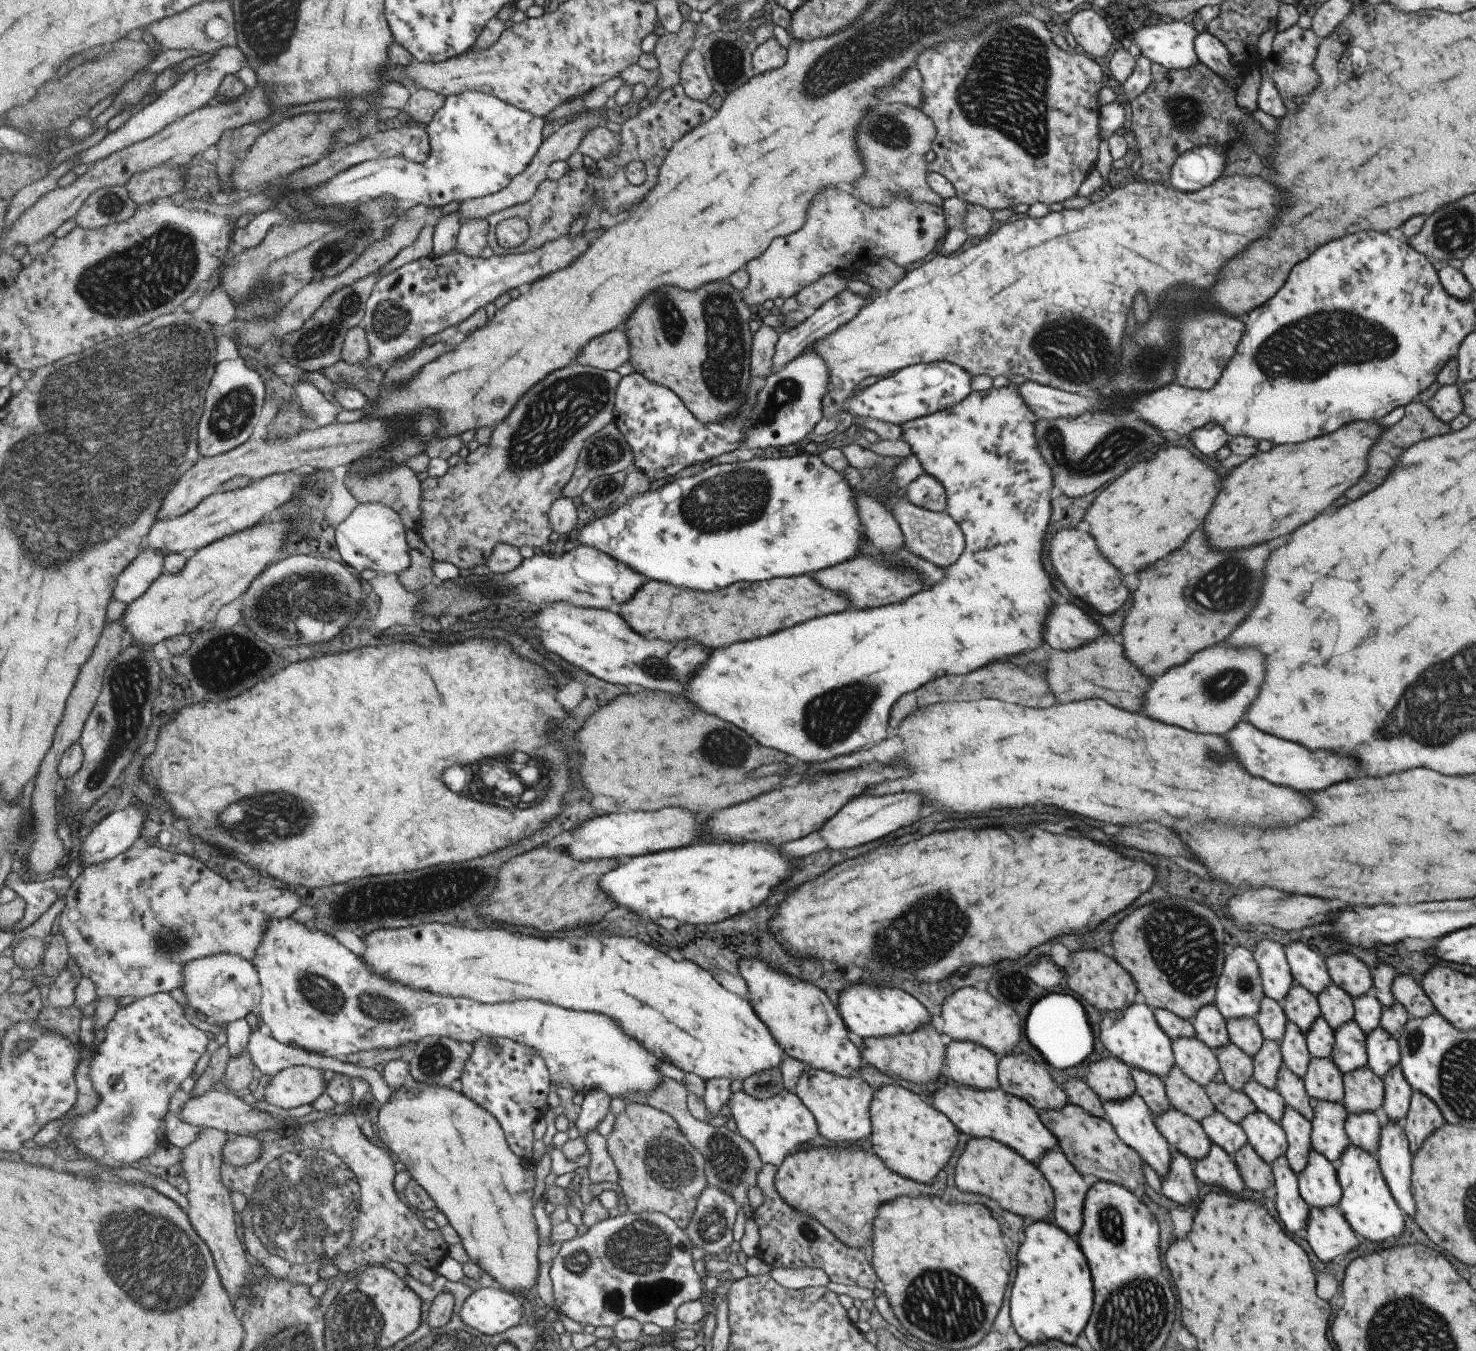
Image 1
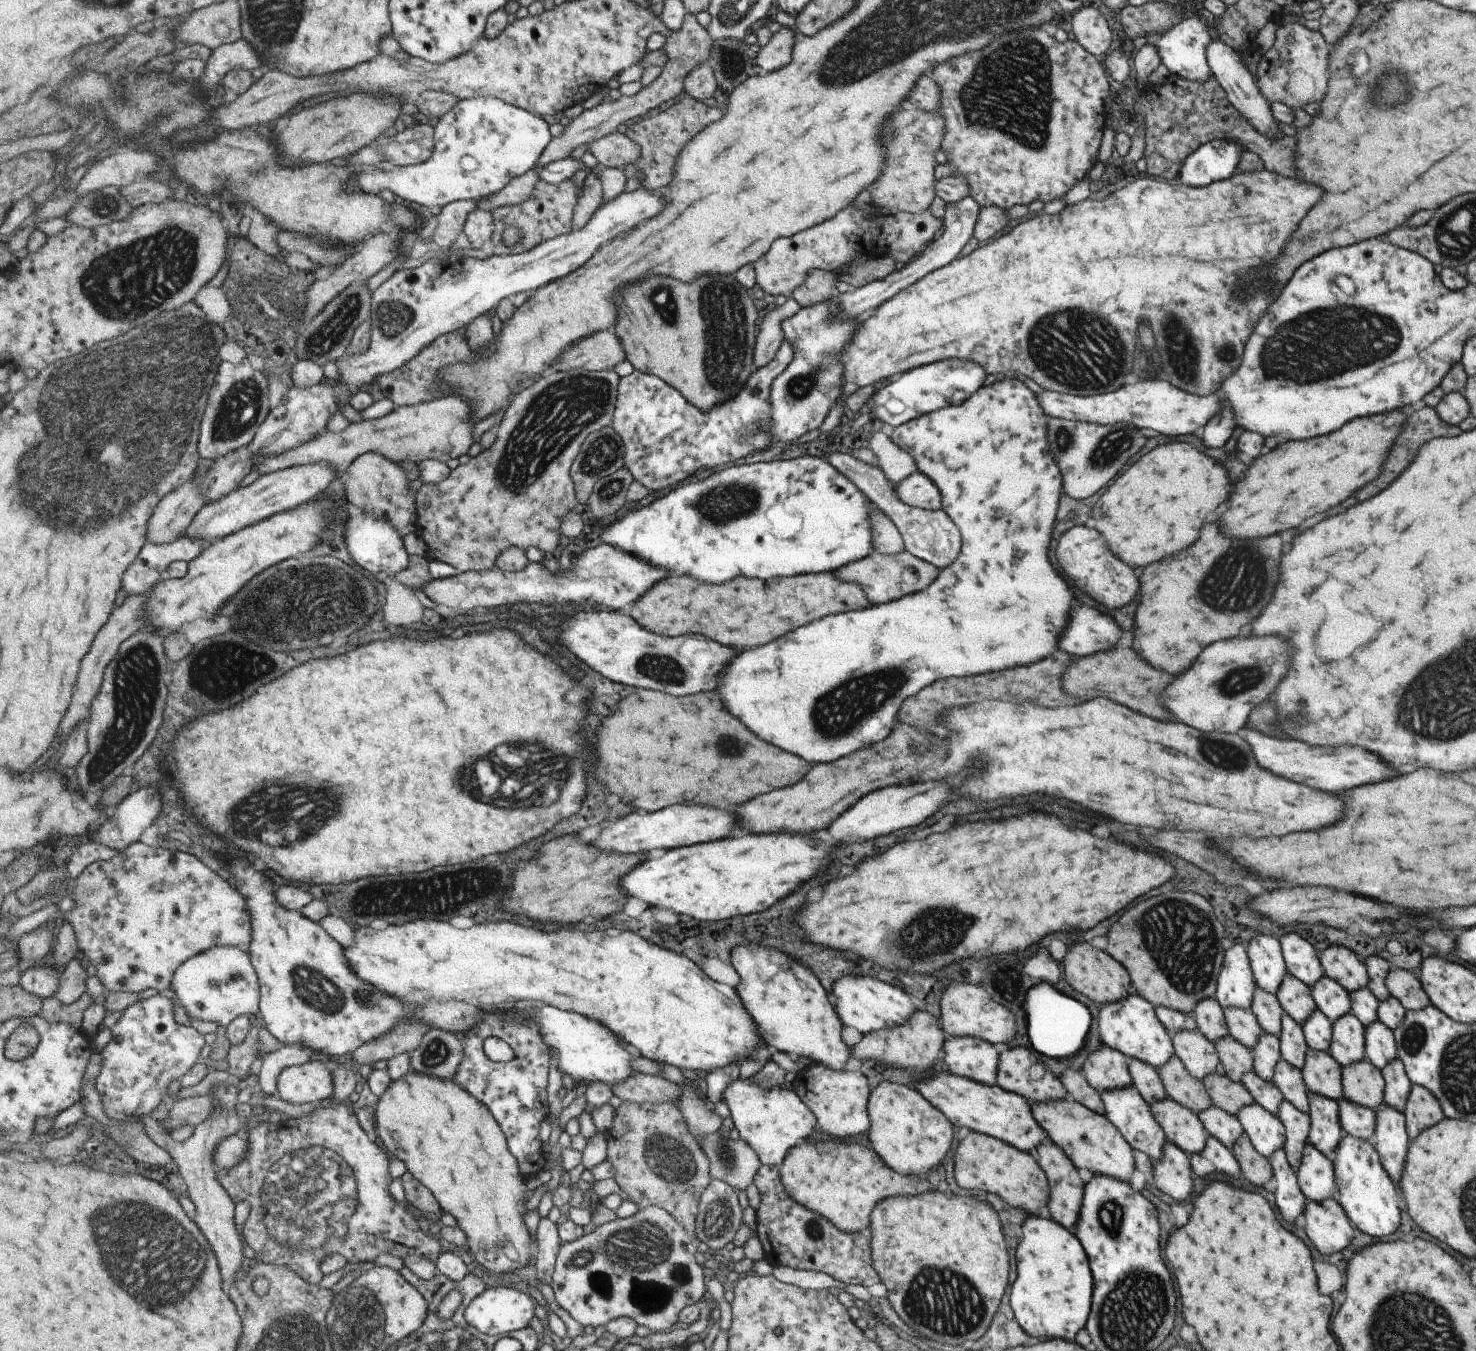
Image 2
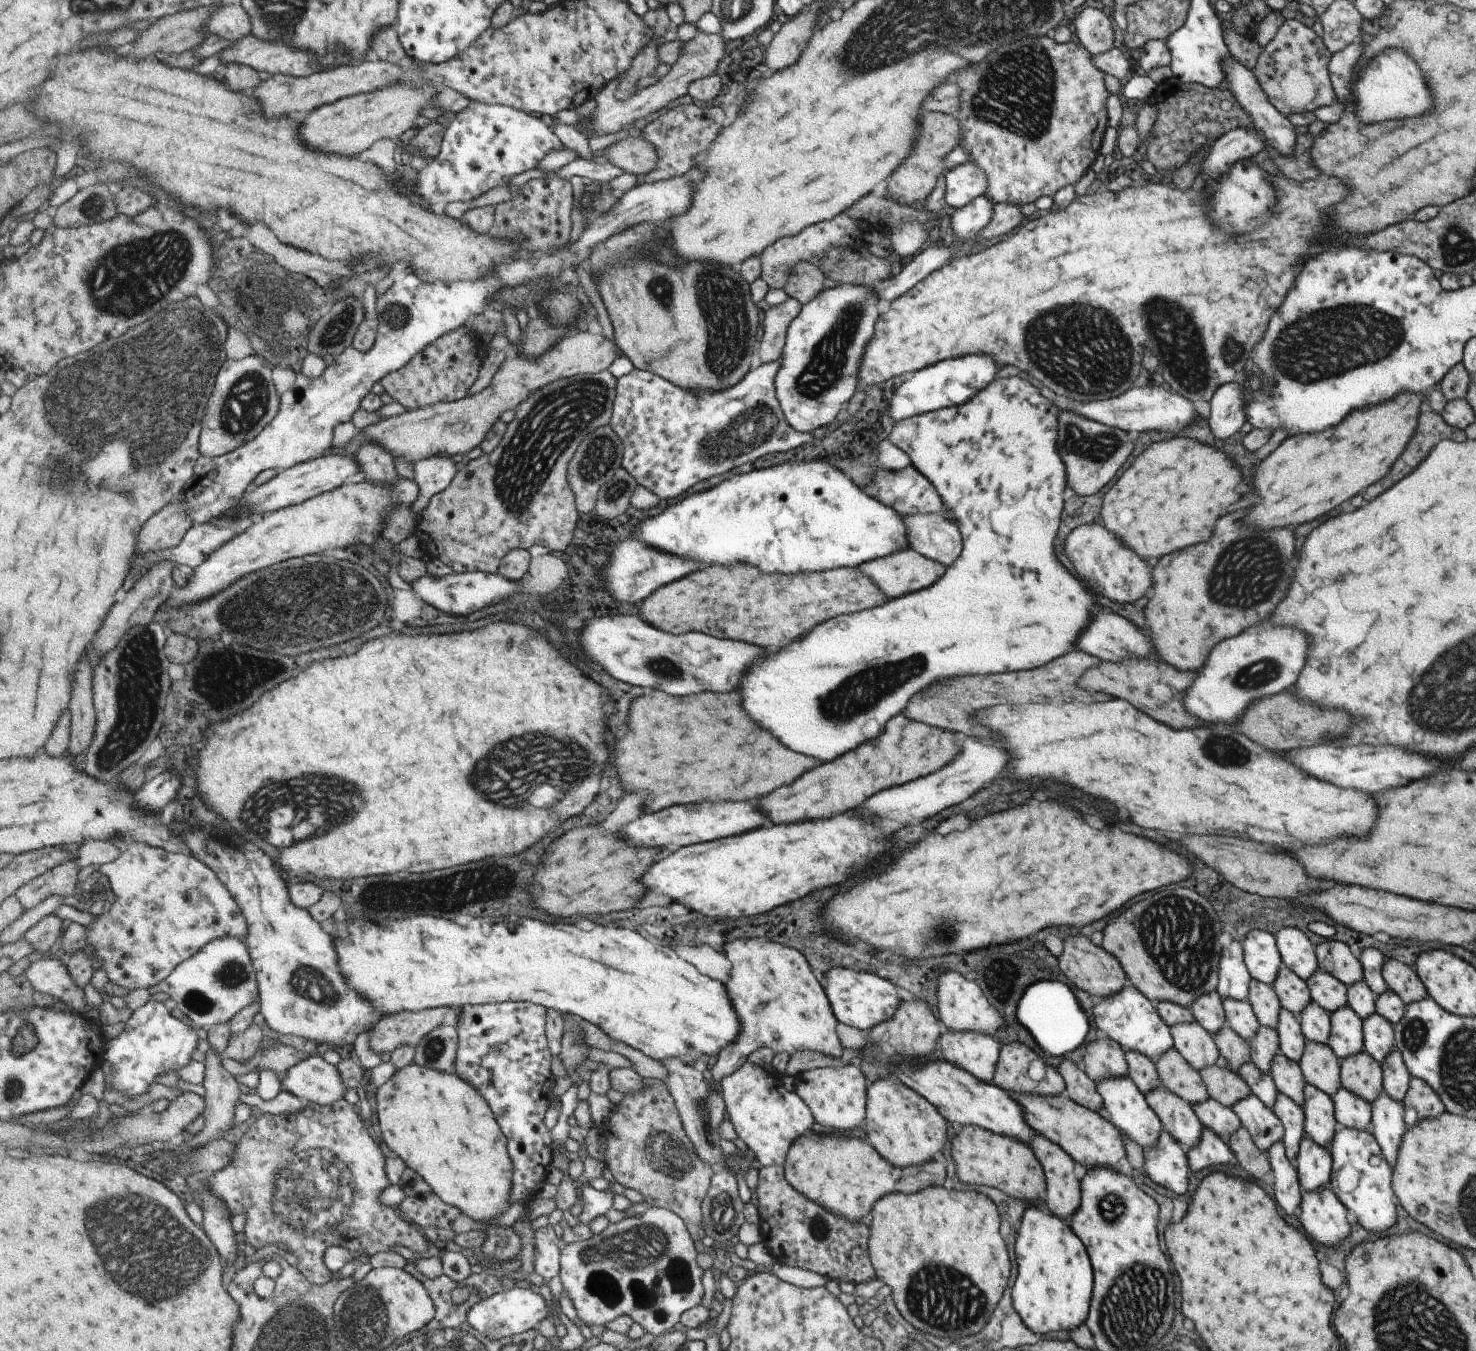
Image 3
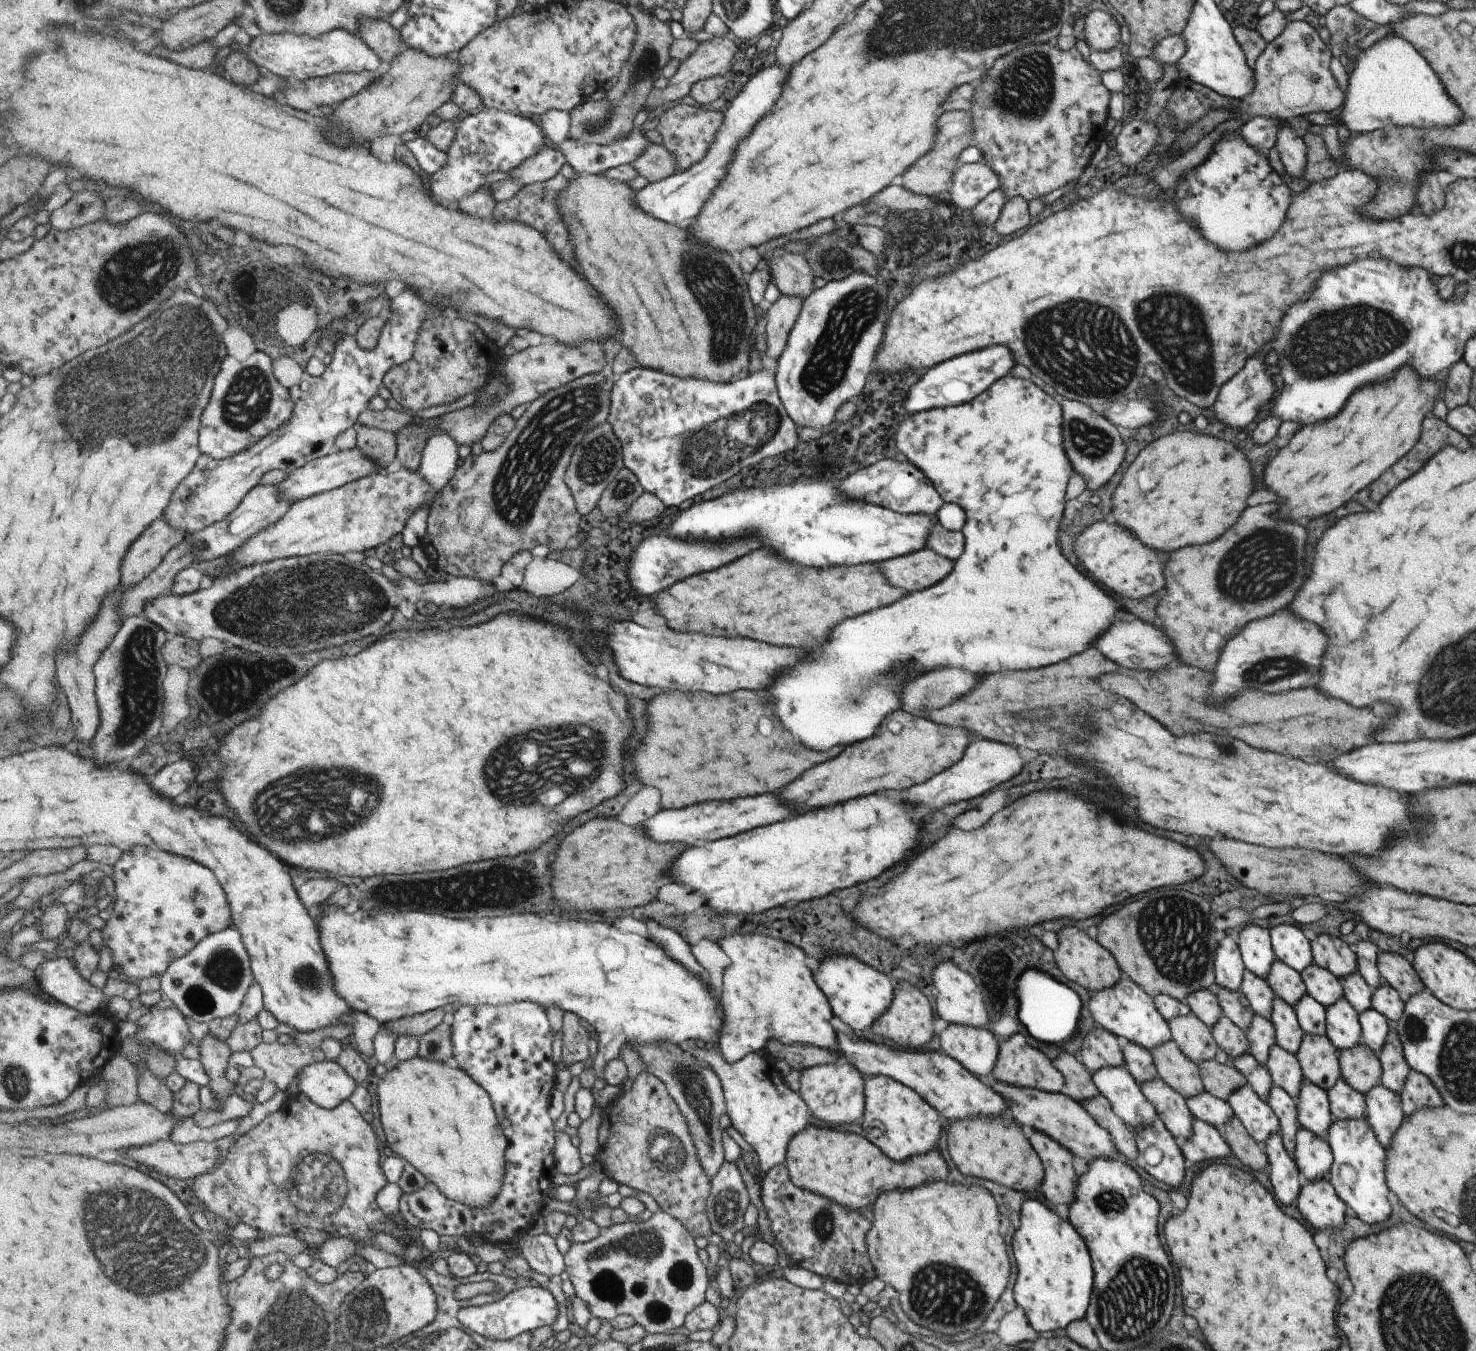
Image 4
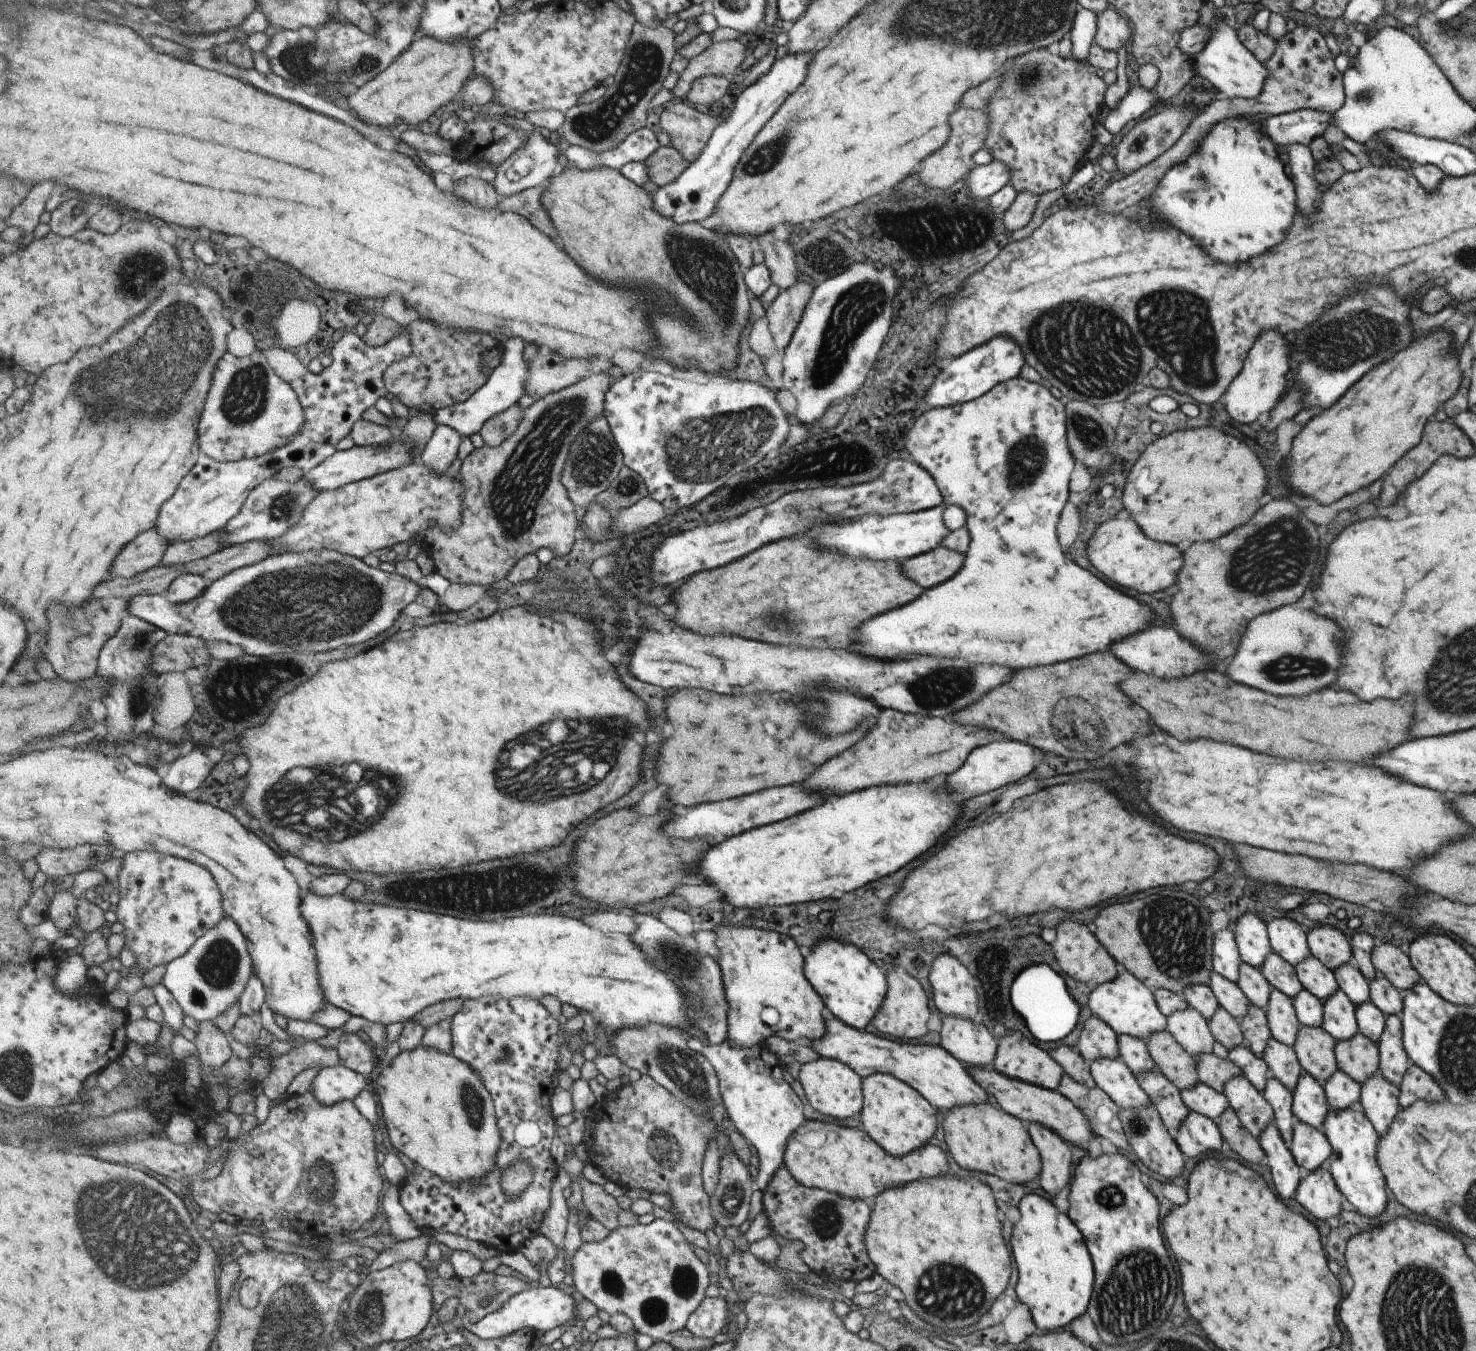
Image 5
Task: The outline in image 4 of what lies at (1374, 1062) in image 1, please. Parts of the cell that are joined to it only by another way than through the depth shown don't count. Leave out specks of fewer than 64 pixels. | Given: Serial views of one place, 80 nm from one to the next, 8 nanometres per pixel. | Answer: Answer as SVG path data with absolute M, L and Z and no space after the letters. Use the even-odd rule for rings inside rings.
M1369 1007L1358 1014L1358 1023L1360 1024L1359 1042L1378 1054L1388 1035L1389 1021L1379 1011Z

